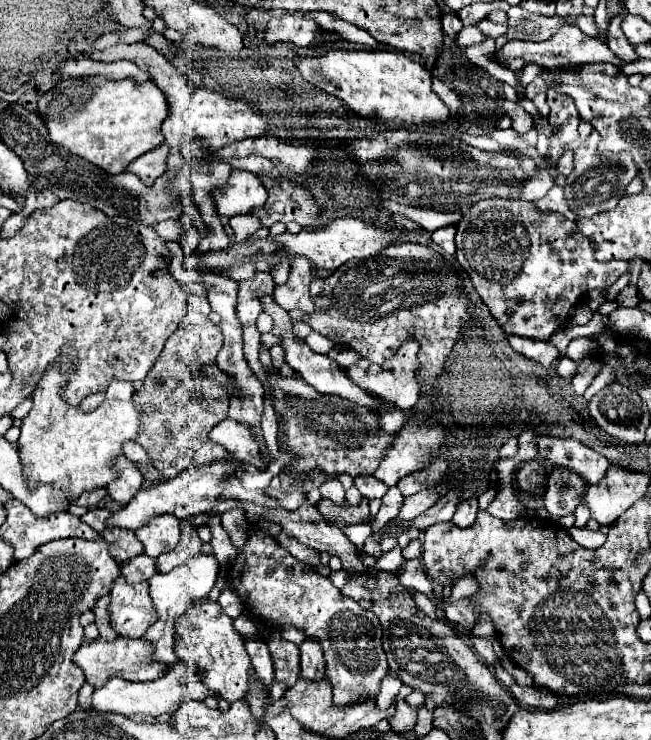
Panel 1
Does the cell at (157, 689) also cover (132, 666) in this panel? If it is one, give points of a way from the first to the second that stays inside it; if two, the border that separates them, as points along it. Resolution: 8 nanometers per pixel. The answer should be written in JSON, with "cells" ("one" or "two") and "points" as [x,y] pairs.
{"cells":"two","points":[[95,689],[103,686],[114,676],[129,680],[130,682],[157,680],[162,674],[166,673],[169,667]]}

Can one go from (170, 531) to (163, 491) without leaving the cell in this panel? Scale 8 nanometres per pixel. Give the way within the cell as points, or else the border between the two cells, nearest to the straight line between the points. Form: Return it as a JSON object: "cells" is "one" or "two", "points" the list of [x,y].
{"cells":"two","points":[[135,533],[136,530],[149,525],[158,516],[174,515],[178,520],[182,521]]}

